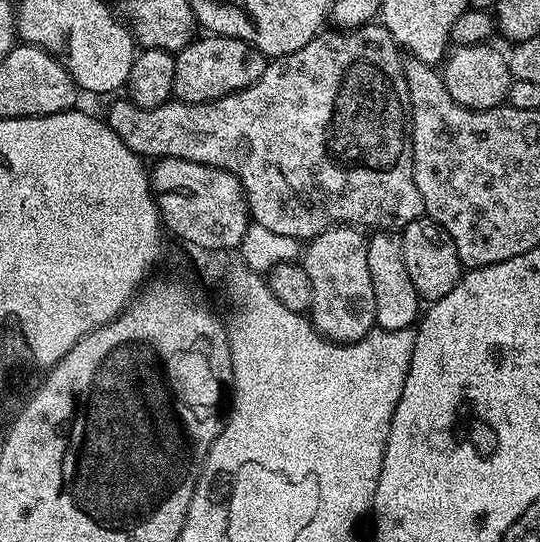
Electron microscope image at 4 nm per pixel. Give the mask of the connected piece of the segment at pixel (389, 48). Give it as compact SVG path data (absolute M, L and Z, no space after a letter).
M371 21L360 27L349 29L323 29L319 31L316 38L308 41L308 45L304 45L304 49L271 58L266 64L260 81L256 81L236 93L207 103L171 101L155 107L141 107L128 97L118 97L122 99L116 100L107 109L106 115L104 114L104 122L112 129L112 133L116 133L116 137L120 137L120 141L124 141L124 145L128 145L128 149L132 149L147 160L183 159L230 171L237 177L244 189L246 206L250 208L251 220L264 225L267 229L272 229L275 233L283 234L285 237L309 241L327 231L329 227L339 225L357 225L362 229L367 229L366 227L370 227L369 229L401 229L412 221L423 218L424 215L420 189L416 189L414 180L412 137L410 136L410 98L408 97L406 78L402 72L403 62L400 48L394 42L392 33L388 33L388 29L383 27L381 22Z

